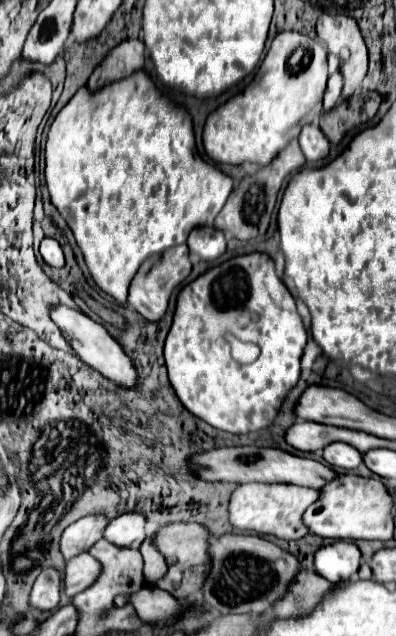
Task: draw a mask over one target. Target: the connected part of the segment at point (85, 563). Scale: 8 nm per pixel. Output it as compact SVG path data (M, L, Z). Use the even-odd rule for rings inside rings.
M83 552L83 554L73 556L67 562L65 572L67 572L67 576L65 576L67 596L75 596L75 594L87 590L99 578L101 564L89 552Z

